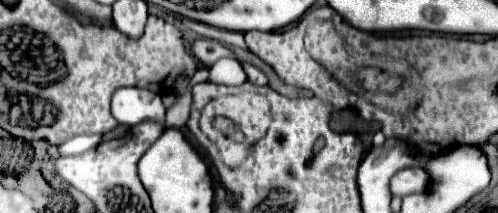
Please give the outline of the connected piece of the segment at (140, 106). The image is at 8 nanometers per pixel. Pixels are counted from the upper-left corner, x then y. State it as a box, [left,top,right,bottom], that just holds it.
[112,87,166,127]

